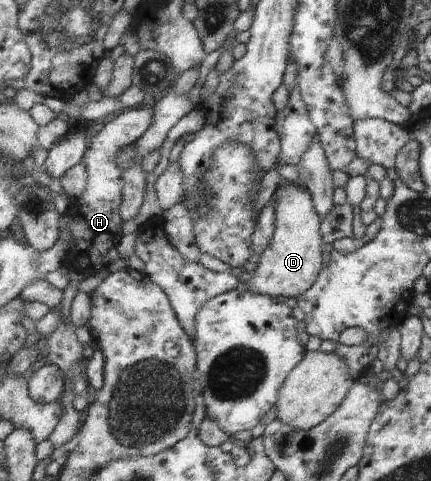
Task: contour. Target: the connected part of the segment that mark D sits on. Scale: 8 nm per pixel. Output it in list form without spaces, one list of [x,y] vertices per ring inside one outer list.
[[[288,182],[286,185],[279,185],[274,191],[275,195],[275,223],[276,230],[269,249],[257,258],[257,268],[253,271],[247,284],[247,291],[263,293],[271,297],[295,297],[298,298],[318,280],[322,272],[325,258],[321,243],[322,217],[317,211],[313,197],[307,187],[295,185]]]

